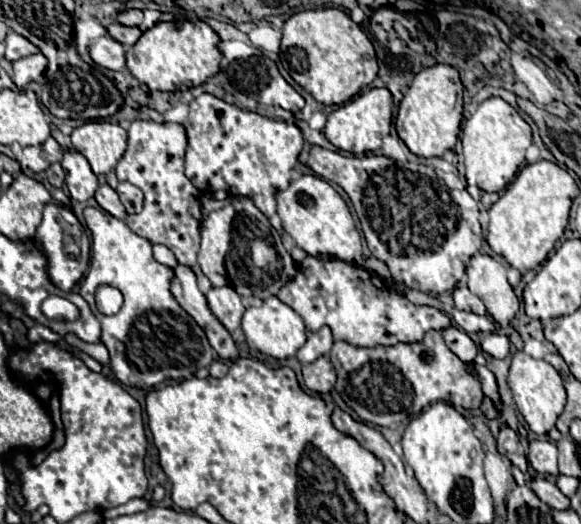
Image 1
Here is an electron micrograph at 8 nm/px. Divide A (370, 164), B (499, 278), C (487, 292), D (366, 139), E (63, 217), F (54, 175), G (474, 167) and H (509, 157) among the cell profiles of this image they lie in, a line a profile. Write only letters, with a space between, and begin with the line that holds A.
A
B C
D
E
F
G H

